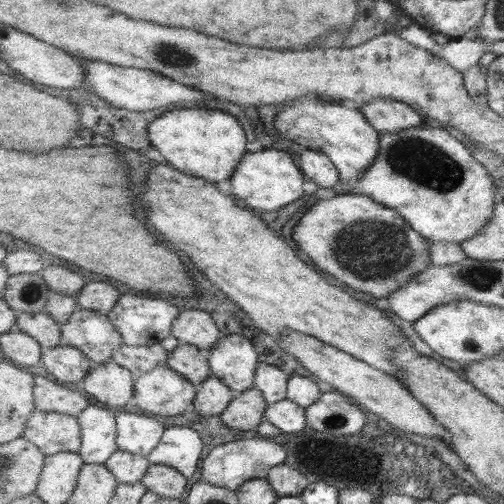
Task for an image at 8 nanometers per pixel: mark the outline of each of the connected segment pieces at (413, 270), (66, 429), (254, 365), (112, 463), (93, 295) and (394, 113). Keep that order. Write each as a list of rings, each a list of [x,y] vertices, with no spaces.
[[[349,192],[317,202],[300,218],[295,218],[292,240],[306,253],[323,273],[374,298],[389,298],[401,286],[411,282],[413,277],[433,265],[431,260],[431,241],[403,218],[398,210],[375,202],[370,196]]]
[[[36,408],[23,437],[34,442],[46,457],[63,452],[79,453],[82,448],[82,426],[78,417],[61,412]]]
[[[243,334],[223,335],[207,354],[212,374],[229,388],[243,393],[254,387],[260,360],[249,337]]]
[[[118,451],[104,466],[115,475],[120,484],[135,484],[143,481],[151,464],[147,457]]]
[[[91,281],[83,287],[83,290],[77,295],[77,299],[80,308],[108,314],[118,304],[121,296],[121,291],[109,282],[107,284],[107,281]]]
[[[374,98],[359,110],[382,133],[394,133],[428,123],[419,110],[396,98]]]

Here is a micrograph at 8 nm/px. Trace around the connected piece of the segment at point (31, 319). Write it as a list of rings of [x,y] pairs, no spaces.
[[[45,310],[19,313],[15,329],[30,334],[43,347],[53,348],[62,344],[61,323]]]

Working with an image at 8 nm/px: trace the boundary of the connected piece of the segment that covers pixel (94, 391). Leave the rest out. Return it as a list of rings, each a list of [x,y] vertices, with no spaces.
[[[110,360],[107,363],[93,363],[88,375],[82,380],[84,390],[108,408],[129,408],[136,386],[133,386],[131,371]]]

